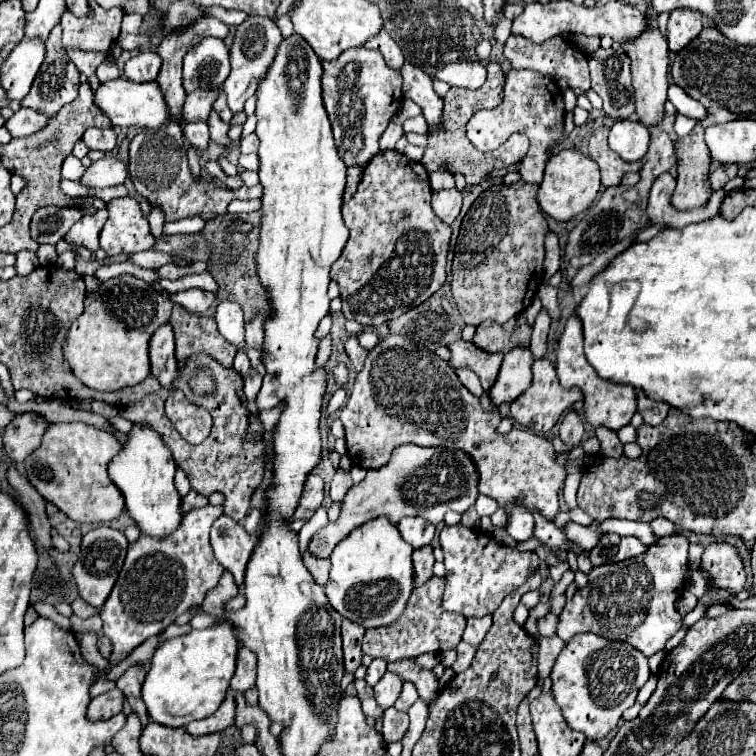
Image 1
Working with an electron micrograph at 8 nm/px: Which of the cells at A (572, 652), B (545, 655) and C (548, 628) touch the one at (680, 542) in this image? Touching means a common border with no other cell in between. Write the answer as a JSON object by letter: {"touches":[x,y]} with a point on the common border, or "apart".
{"A":{"touches":[610,639]},"B":{"touches":[560,638]},"C":{"touches":[557,624]}}

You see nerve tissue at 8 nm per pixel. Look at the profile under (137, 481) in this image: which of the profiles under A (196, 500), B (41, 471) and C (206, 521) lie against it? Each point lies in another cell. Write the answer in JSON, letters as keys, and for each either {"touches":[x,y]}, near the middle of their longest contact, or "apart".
{"A":{"touches":[180,506]},"B":{"touches":[112,480]},"C":{"touches":[165,535]}}

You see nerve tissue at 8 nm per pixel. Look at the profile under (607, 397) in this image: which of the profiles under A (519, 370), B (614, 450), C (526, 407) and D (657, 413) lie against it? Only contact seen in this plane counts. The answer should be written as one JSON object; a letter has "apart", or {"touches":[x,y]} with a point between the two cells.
{"A":"apart","B":{"touches":[607,428]},"C":{"touches":[564,386]},"D":{"touches":[636,400]}}

